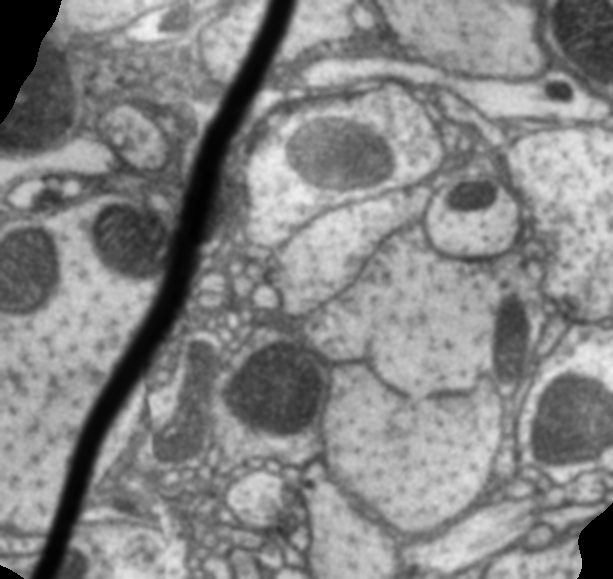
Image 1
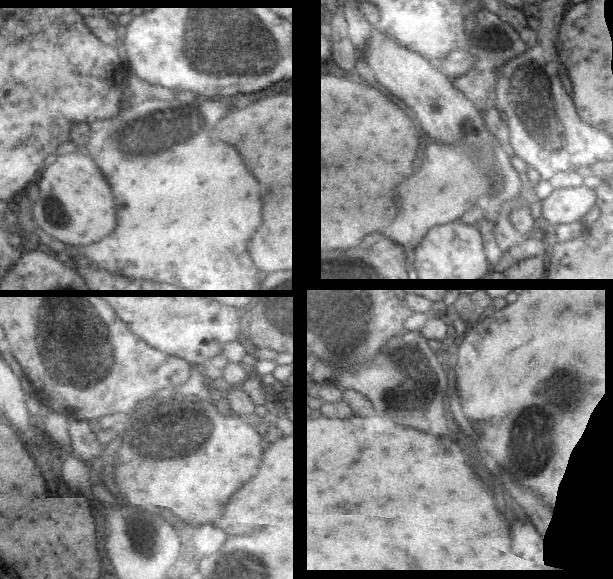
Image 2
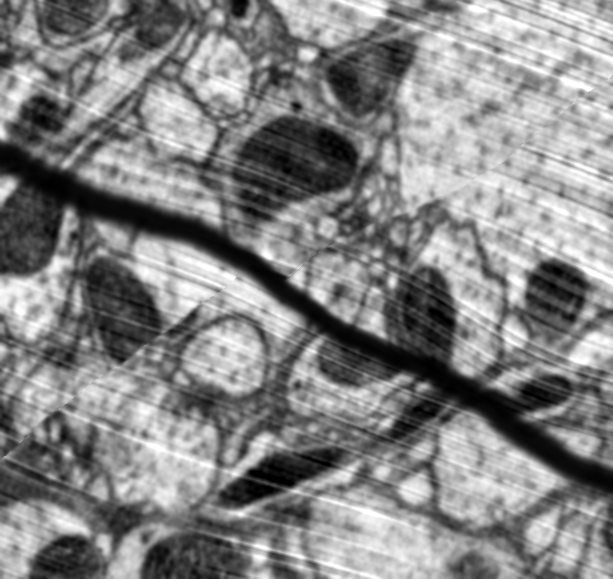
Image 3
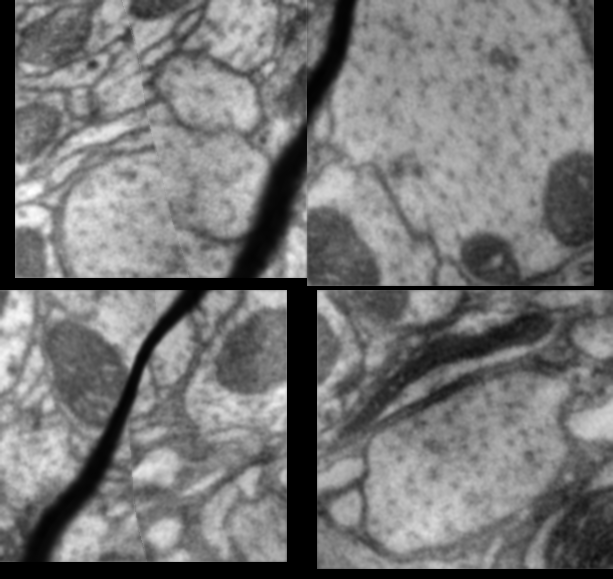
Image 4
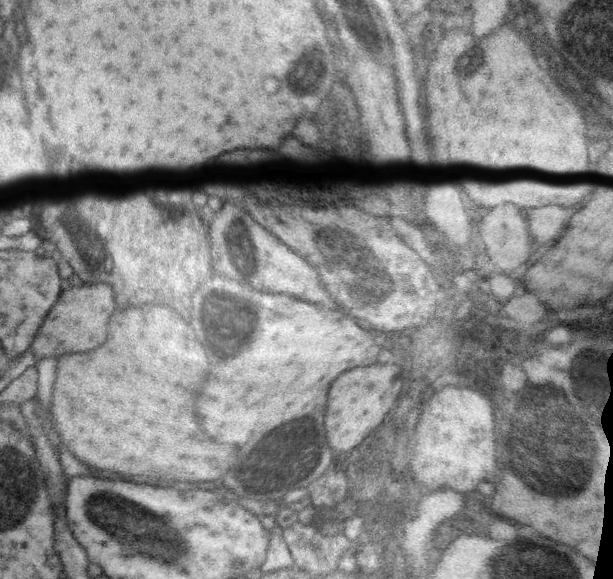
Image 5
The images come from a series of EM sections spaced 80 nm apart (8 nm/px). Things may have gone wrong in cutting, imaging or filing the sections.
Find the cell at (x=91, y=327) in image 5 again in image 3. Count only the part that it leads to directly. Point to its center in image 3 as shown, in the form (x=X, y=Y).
(x=181, y=128)

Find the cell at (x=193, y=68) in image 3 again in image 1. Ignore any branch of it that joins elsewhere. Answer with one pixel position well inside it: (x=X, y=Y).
(x=263, y=500)

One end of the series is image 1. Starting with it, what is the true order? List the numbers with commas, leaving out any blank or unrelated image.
1, 2, 3, 4, 5

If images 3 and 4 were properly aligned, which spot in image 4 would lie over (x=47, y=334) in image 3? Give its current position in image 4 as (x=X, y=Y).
(x=10, y=387)

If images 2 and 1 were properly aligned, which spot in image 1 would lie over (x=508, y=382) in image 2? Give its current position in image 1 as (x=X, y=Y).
(x=122, y=565)

